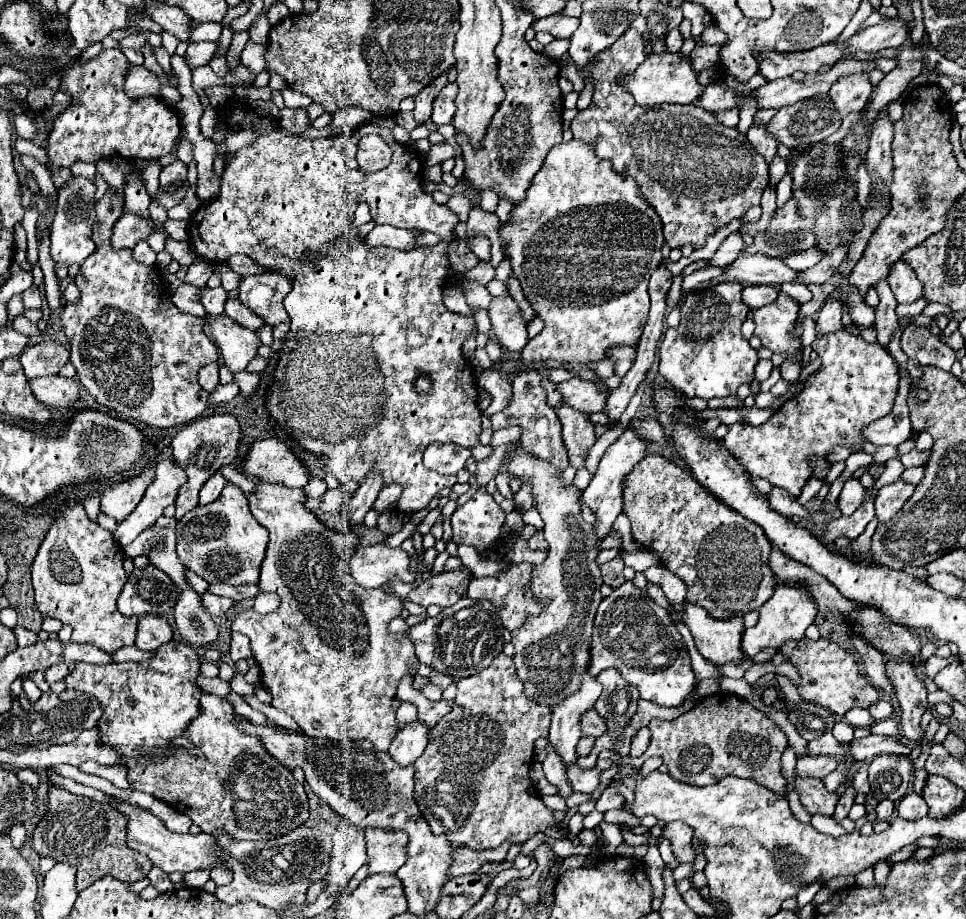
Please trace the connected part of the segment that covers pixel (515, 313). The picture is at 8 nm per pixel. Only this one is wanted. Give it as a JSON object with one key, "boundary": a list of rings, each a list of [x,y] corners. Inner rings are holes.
{"boundary":[[[494,297],[488,307],[488,315],[500,343],[508,351],[520,353],[528,343],[528,333],[526,333],[526,323],[516,301],[512,297],[506,297],[506,299]]]}

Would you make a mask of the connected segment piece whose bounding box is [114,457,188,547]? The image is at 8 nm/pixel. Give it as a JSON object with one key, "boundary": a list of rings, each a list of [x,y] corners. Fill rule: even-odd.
{"boundary":[[[174,457],[162,459],[156,465],[156,473],[152,483],[148,485],[140,505],[132,511],[130,517],[126,517],[122,523],[118,523],[114,537],[120,541],[120,545],[128,545],[128,541],[134,541],[136,535],[140,535],[144,529],[156,523],[156,519],[162,515],[162,511],[172,505],[178,497],[180,487],[184,487],[188,481],[184,469],[174,461]]]}

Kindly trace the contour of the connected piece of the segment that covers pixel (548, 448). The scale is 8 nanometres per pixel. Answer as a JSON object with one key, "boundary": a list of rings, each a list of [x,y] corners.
{"boundary":[[[522,373],[514,377],[514,397],[512,403],[500,411],[492,415],[492,429],[500,429],[500,427],[510,427],[510,425],[518,425],[522,427],[522,437],[520,443],[524,449],[528,449],[528,453],[536,453],[538,459],[552,463],[558,469],[568,467],[566,461],[566,453],[564,453],[564,445],[562,445],[562,429],[560,429],[560,419],[554,413],[554,409],[548,405],[546,401],[546,389],[542,387],[542,381],[538,377],[538,373]]]}

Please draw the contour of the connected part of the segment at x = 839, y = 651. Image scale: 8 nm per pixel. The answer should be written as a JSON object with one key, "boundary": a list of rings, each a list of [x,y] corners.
{"boundary":[[[802,639],[796,645],[784,645],[780,653],[786,657],[786,661],[792,661],[802,675],[802,685],[798,687],[802,699],[826,707],[840,717],[852,707],[868,707],[870,703],[880,699],[878,689],[872,687],[862,677],[854,655],[836,643],[830,643],[826,639],[818,639],[818,641]]]}

